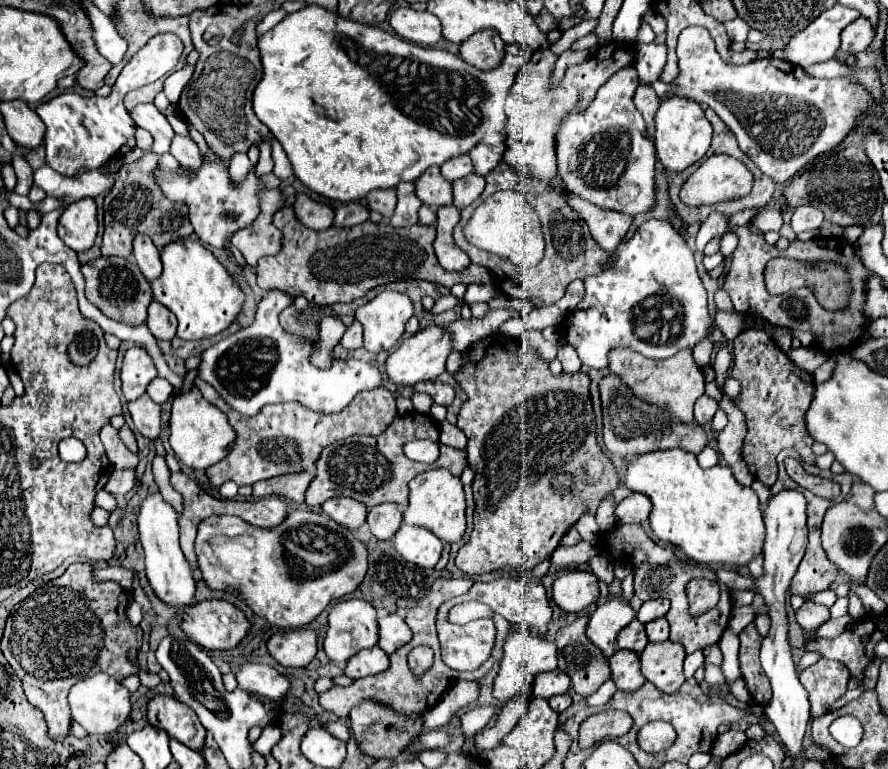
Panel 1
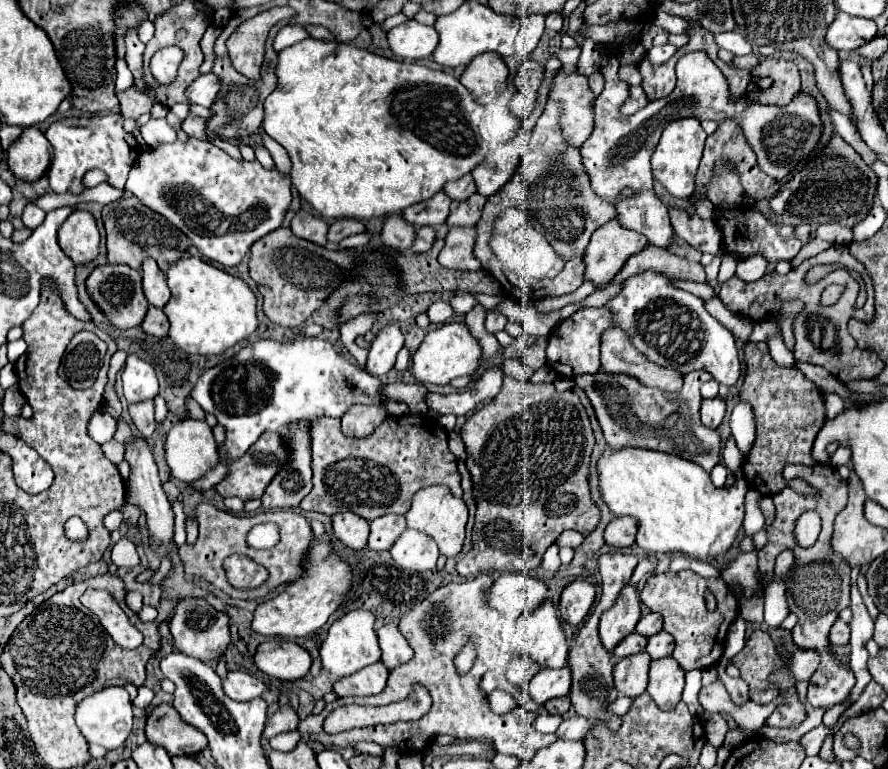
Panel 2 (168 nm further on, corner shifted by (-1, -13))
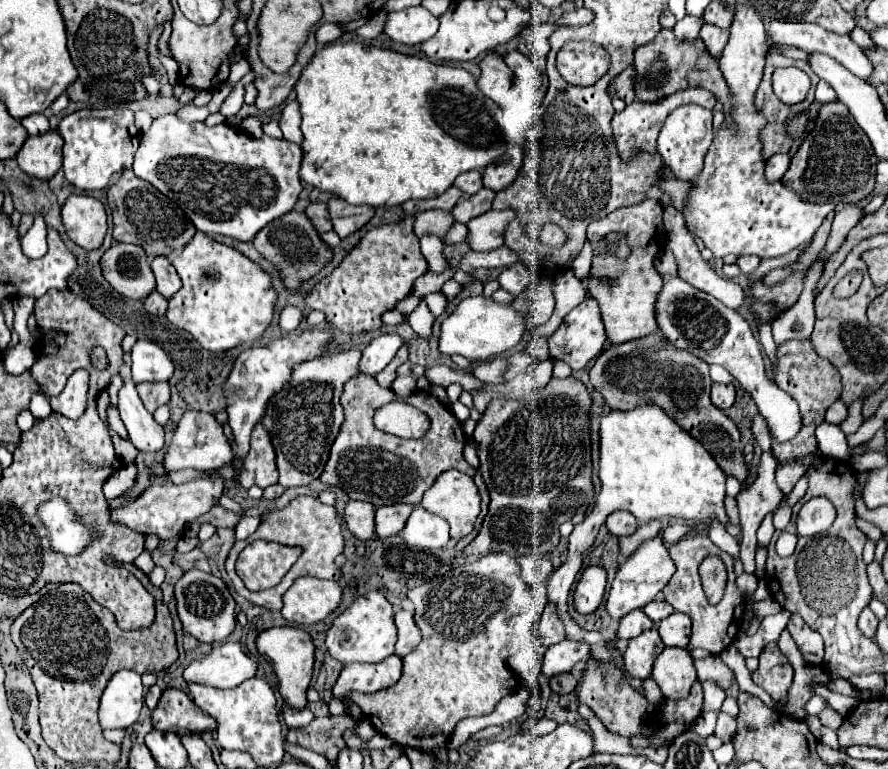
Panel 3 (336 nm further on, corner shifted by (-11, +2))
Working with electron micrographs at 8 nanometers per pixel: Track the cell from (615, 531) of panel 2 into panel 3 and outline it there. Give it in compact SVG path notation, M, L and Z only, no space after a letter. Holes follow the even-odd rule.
M616 511L616 513L608 515L606 527L616 537L622 537L622 535L632 535L638 529L638 521L636 521L636 517L632 517L632 513Z

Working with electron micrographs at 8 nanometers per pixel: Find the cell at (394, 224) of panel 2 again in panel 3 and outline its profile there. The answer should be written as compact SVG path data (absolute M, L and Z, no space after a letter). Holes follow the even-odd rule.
M420 211L414 215L414 233L418 237L440 233L440 237L446 235L450 225L454 223L452 213L444 211Z

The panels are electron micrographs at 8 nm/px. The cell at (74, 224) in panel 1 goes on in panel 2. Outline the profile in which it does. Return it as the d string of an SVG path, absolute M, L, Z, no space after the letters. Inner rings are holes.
M74 210L62 224L62 234L58 232L58 242L62 240L64 254L74 264L92 262L98 256L100 232L90 212Z

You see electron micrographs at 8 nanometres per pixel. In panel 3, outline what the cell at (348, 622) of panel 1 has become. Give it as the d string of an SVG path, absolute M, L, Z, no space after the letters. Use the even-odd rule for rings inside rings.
M370 591L362 597L358 597L344 613L340 613L332 627L328 629L326 635L326 647L328 653L342 661L344 665L348 663L378 663L386 659L388 655L394 653L394 643L396 643L396 627L394 627L394 611L388 599L380 591Z

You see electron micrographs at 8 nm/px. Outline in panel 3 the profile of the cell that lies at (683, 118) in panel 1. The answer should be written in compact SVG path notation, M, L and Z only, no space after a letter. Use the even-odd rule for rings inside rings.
M682 105L674 109L658 137L658 153L664 159L664 163L672 169L676 179L692 181L700 175L704 167L704 155L708 153L712 145L712 111L700 107L700 105Z

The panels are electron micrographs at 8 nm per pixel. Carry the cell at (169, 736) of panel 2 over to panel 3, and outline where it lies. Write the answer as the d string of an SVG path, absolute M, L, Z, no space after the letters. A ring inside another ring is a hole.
M168 687L162 691L158 707L152 711L154 729L178 733L204 733L216 729L216 719L196 709L194 701L180 689Z

